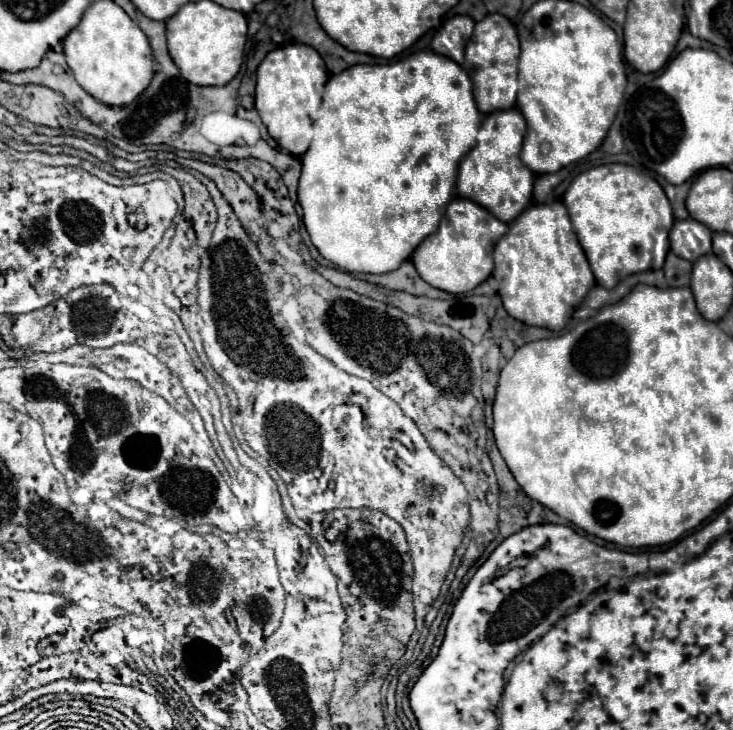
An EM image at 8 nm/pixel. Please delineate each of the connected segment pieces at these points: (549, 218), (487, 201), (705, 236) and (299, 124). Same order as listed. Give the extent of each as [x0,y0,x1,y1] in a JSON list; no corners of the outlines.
[[494,200,594,330],[458,108,534,222],[669,218,712,262],[254,44,328,156]]

